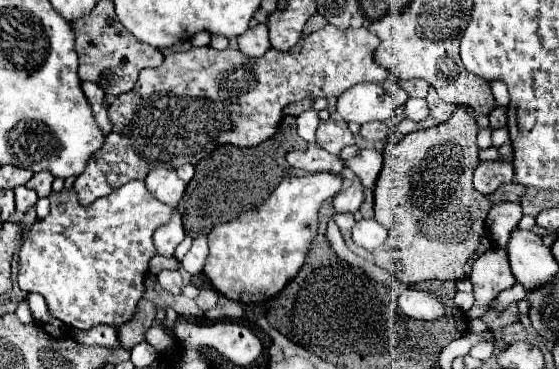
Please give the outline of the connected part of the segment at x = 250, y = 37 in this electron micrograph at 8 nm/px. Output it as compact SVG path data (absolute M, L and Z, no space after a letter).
M257 24L255 28L249 28L249 32L245 32L245 36L239 36L237 42L239 42L239 50L251 58L259 58L271 48L269 30L265 24Z

